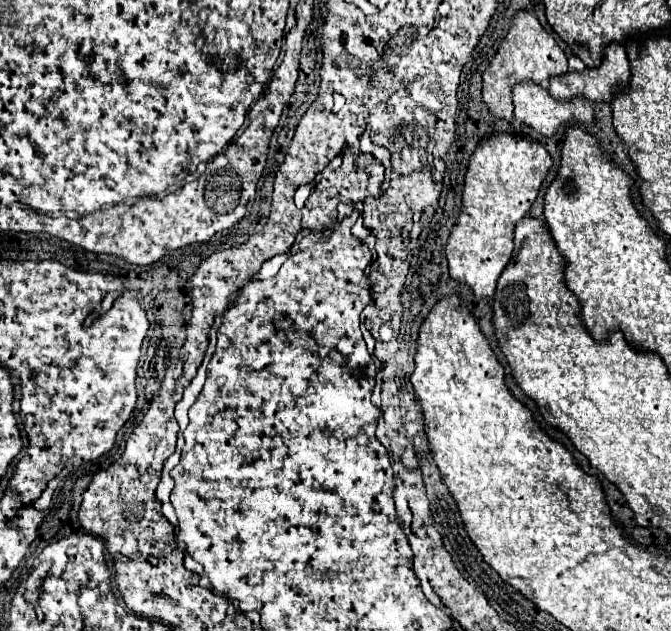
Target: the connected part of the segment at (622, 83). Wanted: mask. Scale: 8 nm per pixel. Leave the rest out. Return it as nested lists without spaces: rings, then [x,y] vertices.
[[[612,44],[606,50],[606,62],[602,62],[598,68],[586,68],[584,72],[566,72],[560,76],[550,78],[550,96],[558,100],[572,100],[576,96],[584,96],[588,102],[606,102],[612,100],[614,94],[626,90],[630,80],[630,62],[626,56],[626,50],[620,44]]]

